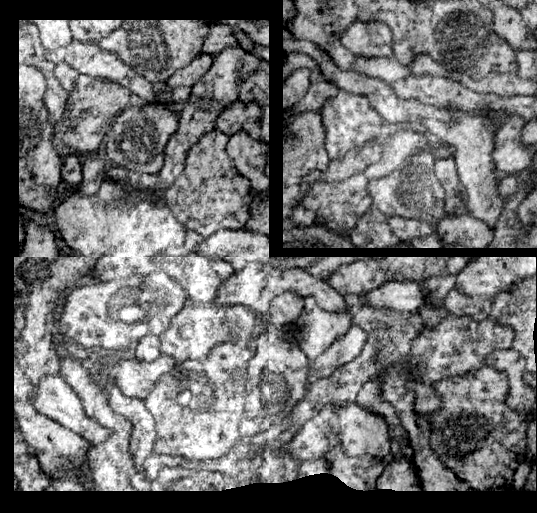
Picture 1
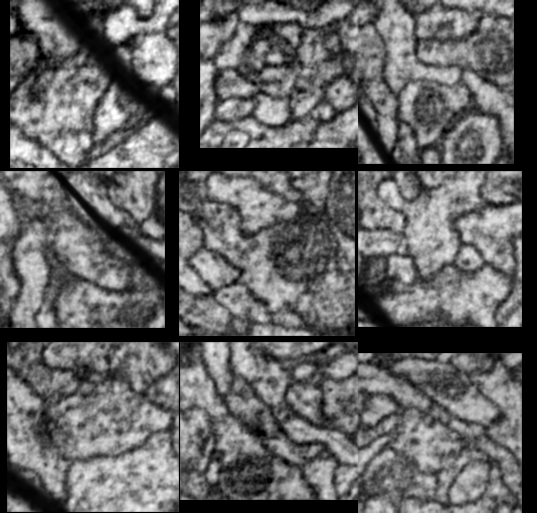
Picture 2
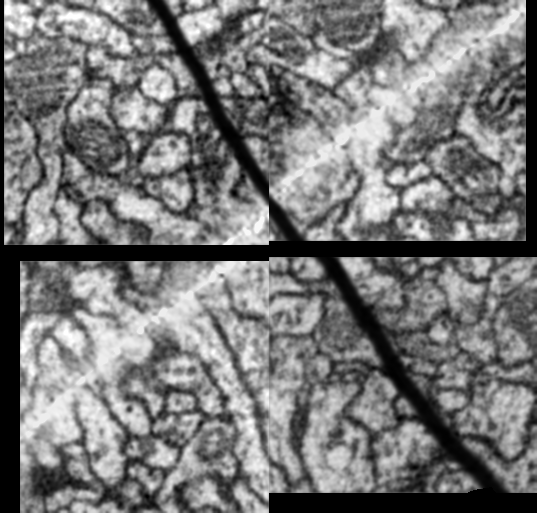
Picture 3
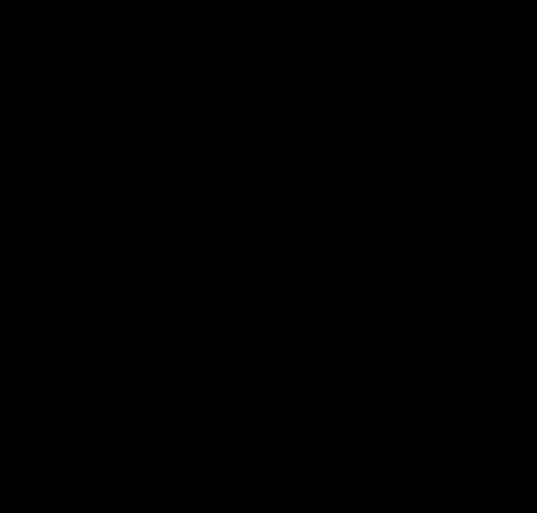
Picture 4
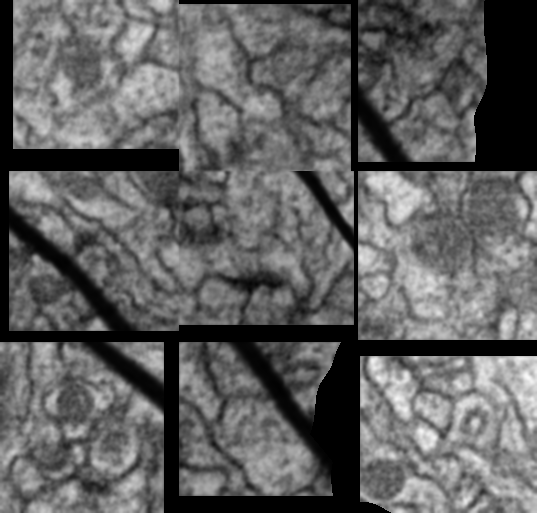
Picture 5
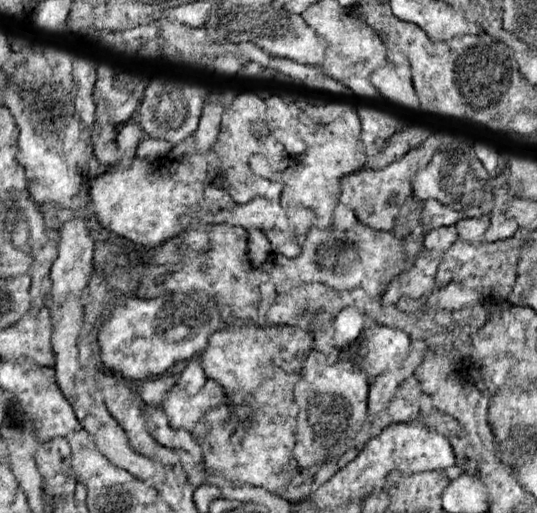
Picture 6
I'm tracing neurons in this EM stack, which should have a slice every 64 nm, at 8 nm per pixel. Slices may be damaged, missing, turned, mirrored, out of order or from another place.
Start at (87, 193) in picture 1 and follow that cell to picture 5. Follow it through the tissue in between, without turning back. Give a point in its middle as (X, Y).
(78, 451)

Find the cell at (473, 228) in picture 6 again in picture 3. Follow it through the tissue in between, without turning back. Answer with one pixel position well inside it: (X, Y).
(466, 297)

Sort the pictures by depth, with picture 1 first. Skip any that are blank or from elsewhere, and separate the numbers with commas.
1, 6, 2, 5, 3

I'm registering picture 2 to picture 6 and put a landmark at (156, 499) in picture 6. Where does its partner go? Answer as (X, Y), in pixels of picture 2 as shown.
(294, 474)

